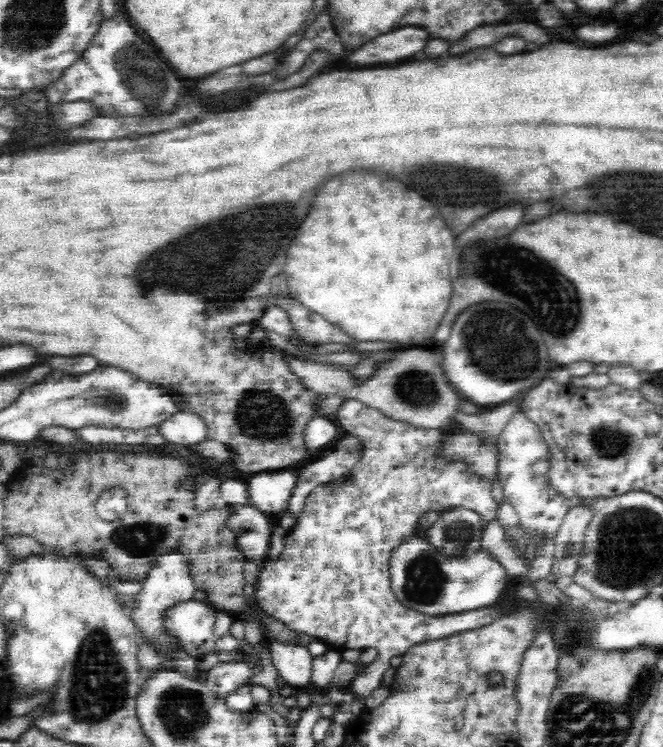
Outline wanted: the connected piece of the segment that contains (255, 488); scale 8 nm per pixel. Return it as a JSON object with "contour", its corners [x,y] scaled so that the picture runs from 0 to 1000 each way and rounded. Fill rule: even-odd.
{"contour":[[[392,632],[374,643],[377,675],[406,692],[419,692],[433,680],[449,639],[443,632]]]}

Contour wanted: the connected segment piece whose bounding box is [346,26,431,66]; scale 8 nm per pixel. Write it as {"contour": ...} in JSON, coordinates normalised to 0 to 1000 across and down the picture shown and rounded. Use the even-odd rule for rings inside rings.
{"contour":[[[603,37],[558,54],[549,59],[549,64],[543,64],[543,70],[522,75],[522,80],[537,88],[588,86],[637,68],[649,51],[650,47],[637,37]]]}

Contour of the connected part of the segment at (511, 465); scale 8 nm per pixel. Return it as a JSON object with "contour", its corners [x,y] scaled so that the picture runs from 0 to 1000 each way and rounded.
{"contour":[[[787,550],[772,554],[748,593],[753,605],[750,637],[757,649],[759,667],[763,673],[775,679],[781,689],[780,705],[790,712],[793,723],[802,723],[814,732],[819,724],[837,722],[845,701],[863,681],[900,681],[905,677],[908,671],[903,667],[852,665],[828,648],[830,601],[824,597],[811,570]]]}

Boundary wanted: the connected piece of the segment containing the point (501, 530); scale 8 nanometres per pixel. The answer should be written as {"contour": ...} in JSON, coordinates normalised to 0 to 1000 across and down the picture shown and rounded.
{"contour":[[[747,695],[736,699],[729,708],[725,736],[742,743],[760,759],[765,771],[790,774],[801,752],[784,747],[780,731],[772,724],[762,723],[763,705]]]}

